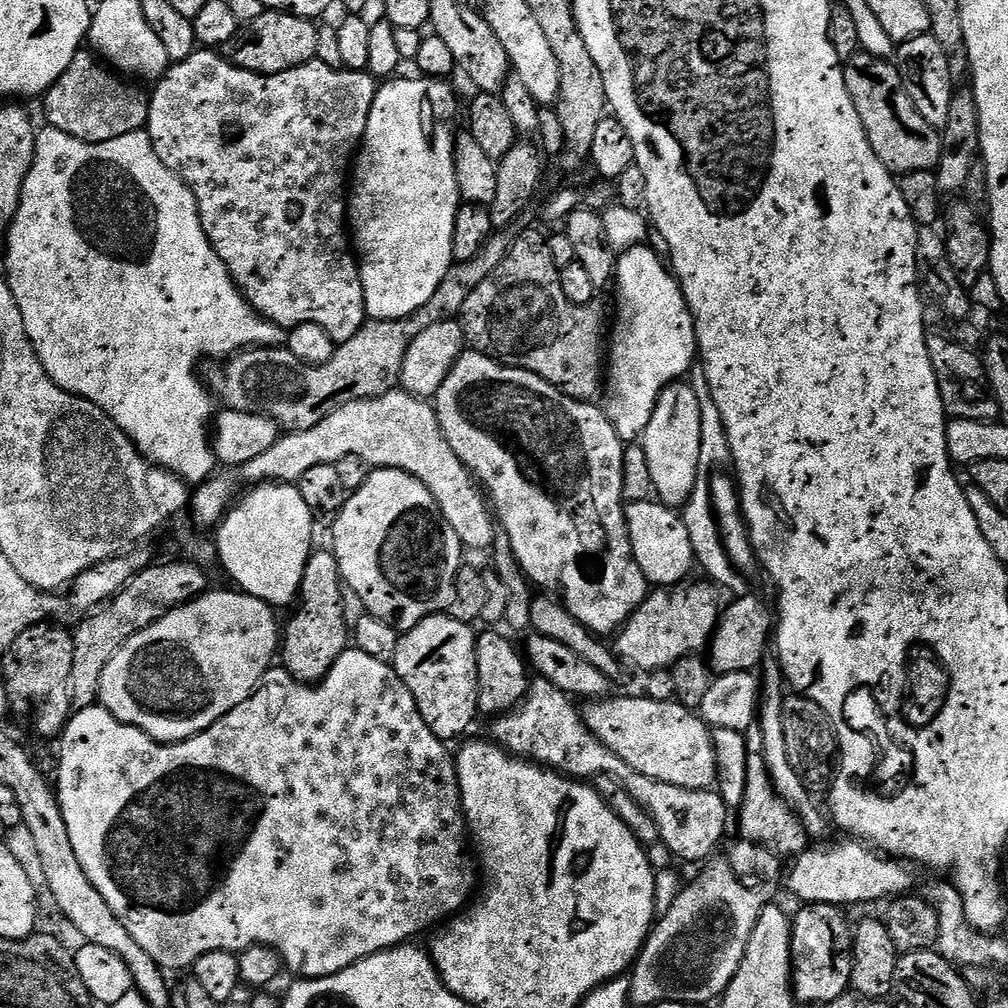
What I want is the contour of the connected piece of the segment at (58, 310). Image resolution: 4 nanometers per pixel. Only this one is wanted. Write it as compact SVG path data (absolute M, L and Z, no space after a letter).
M41 127L36 134L34 162L22 186L20 205L14 214L12 225L8 227L8 242L3 252L5 268L3 271L14 294L14 302L18 302L18 310L22 310L26 334L48 377L62 390L94 402L94 406L101 408L116 426L132 439L132 443L144 455L145 460L155 464L156 467L173 472L192 486L199 486L209 479L218 468L210 439L214 396L206 387L205 381L201 377L200 380L196 377L196 363L206 359L207 356L231 358L237 352L249 348L257 346L274 348L283 345L286 332L277 324L272 324L263 316L259 316L240 293L222 258L218 258L214 246L202 230L202 218L194 194L185 186L182 178L174 174L170 166L164 165L162 158L158 158L147 131L122 134L122 138L114 138L110 142L88 144L85 140L79 140L70 134L62 134L62 130L57 128Z

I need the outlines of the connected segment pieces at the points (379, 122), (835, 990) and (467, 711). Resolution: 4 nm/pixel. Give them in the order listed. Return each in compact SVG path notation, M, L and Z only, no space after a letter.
M444 78L400 79L389 79L377 87L346 196L346 224L358 245L364 310L373 320L406 318L434 298L434 290L454 263L454 218L462 203L456 181L456 92Z
M804 904L792 921L792 991L799 1003L819 1006L822 1002L834 1002L852 986L852 933L853 925L844 917L845 909L839 904Z
M437 614L418 622L418 626L403 633L398 642L394 661L398 678L402 678L406 690L410 690L426 726L445 742L462 735L478 716L476 638L473 625L458 622L447 614Z

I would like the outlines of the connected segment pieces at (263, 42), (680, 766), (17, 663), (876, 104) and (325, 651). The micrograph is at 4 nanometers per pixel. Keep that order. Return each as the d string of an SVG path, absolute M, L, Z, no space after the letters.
M265 10L261 16L243 25L230 45L231 63L259 76L282 74L316 60L320 28L315 19L296 16L293 12Z
M645 694L639 696L609 695L599 700L589 700L583 705L582 715L584 724L626 766L630 766L638 774L646 774L646 778L666 782L670 786L682 786L688 790L699 792L711 789L716 784L716 755L712 745L712 734L709 725L700 719L693 709L684 707L675 699L668 701L654 701Z
M45 622L31 624L2 656L2 679L6 682L9 701L17 700L32 711L32 724L44 738L61 735L74 711L70 698L73 650L72 632L59 623Z
M863 50L857 53L849 64L847 61L843 65L844 81L874 154L893 174L933 171L940 160L940 132L910 102L899 68L891 59L871 56Z
M331 550L313 551L302 574L298 597L300 609L297 610L296 617L289 622L288 628L286 624L282 632L283 667L301 684L312 686L323 680L334 662L338 662L338 658L349 647L350 629L346 626L342 614L343 593L336 553Z

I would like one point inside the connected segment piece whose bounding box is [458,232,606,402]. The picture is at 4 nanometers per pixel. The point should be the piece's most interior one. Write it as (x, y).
(519, 317)

